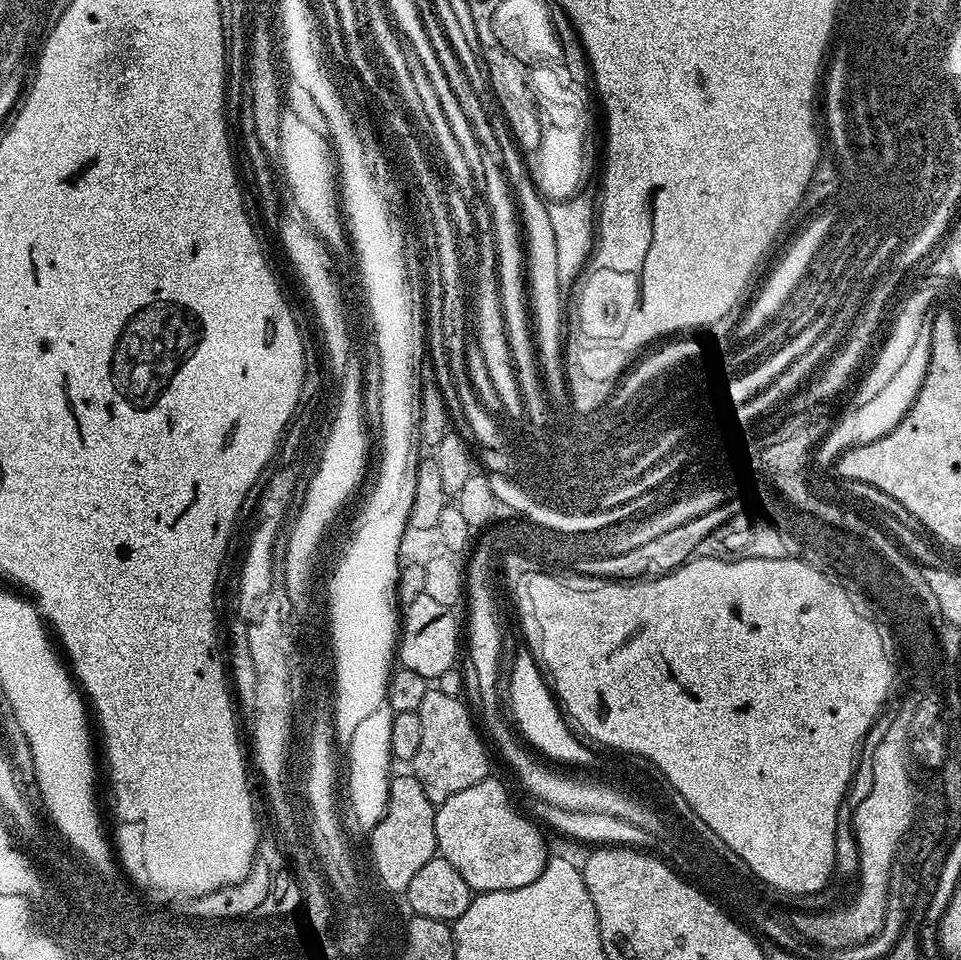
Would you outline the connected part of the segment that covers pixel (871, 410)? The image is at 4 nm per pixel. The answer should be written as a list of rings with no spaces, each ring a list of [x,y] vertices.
[[[921,335],[919,347],[924,351],[913,353],[907,366],[895,372],[895,375],[891,376],[890,382],[887,382],[886,386],[882,387],[882,390],[870,402],[866,402],[865,405],[855,405],[833,428],[831,426],[827,429],[826,435],[819,441],[814,452],[818,467],[830,468],[839,459],[836,448],[847,452],[849,448],[869,444],[890,434],[890,430],[894,430],[894,426],[898,426],[898,422],[902,422],[902,418],[918,398],[918,390],[922,390],[922,382],[926,382],[926,370],[930,366],[930,354],[926,349],[930,340],[929,335]]]

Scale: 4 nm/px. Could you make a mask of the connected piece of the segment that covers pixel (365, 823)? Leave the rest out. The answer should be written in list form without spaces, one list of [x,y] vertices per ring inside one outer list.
[[[387,706],[379,708],[359,723],[357,730],[354,731],[354,740],[350,743],[348,765],[360,776],[356,778],[352,788],[346,792],[346,799],[352,803],[352,816],[364,834],[371,833],[386,814],[388,799],[384,796],[384,783],[390,779],[388,764],[393,763],[390,750],[390,726],[393,715],[391,708]]]

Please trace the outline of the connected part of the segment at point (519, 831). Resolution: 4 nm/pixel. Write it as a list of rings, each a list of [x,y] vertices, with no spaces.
[[[489,778],[469,786],[466,790],[458,790],[446,802],[436,808],[436,846],[439,855],[472,888],[473,893],[497,892],[498,890],[518,890],[518,886],[530,886],[538,874],[546,867],[550,859],[549,841],[540,833],[541,825],[531,815],[519,812],[512,805],[508,792],[495,778]]]

